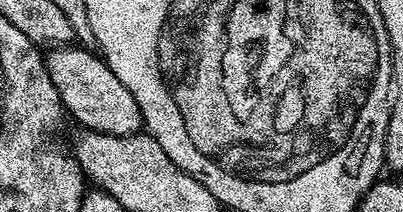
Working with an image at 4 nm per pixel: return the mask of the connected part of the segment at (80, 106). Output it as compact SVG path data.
M56 46L47 53L46 63L50 78L54 78L54 86L58 86L58 94L64 103L65 113L81 124L81 129L115 136L134 136L141 131L142 121L138 102L134 102L134 94L118 82L118 74L110 70L110 66L95 51L83 46Z

